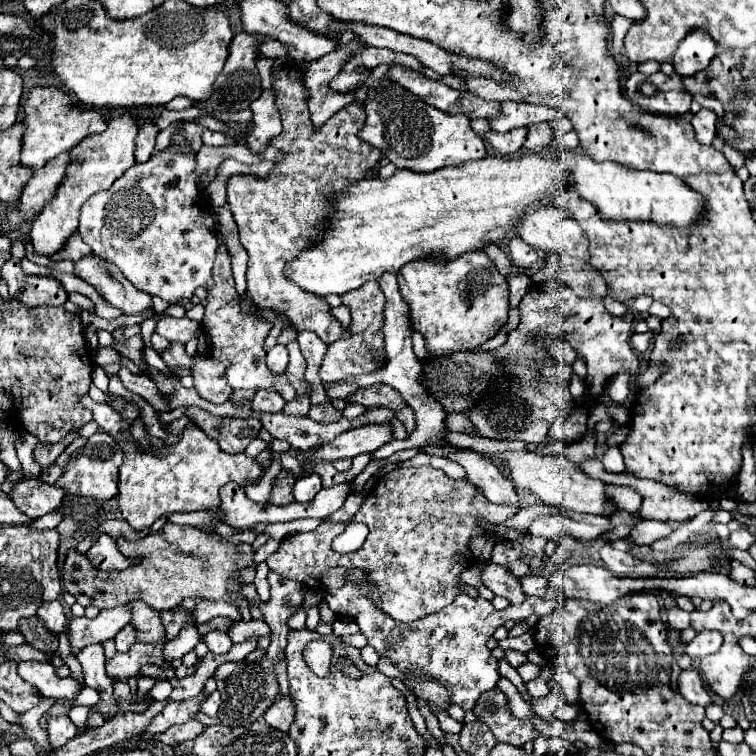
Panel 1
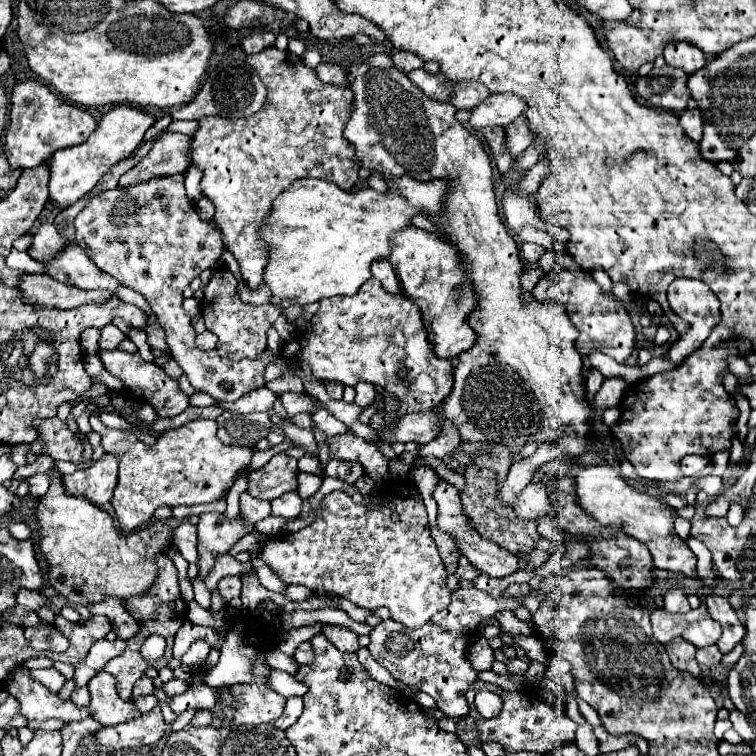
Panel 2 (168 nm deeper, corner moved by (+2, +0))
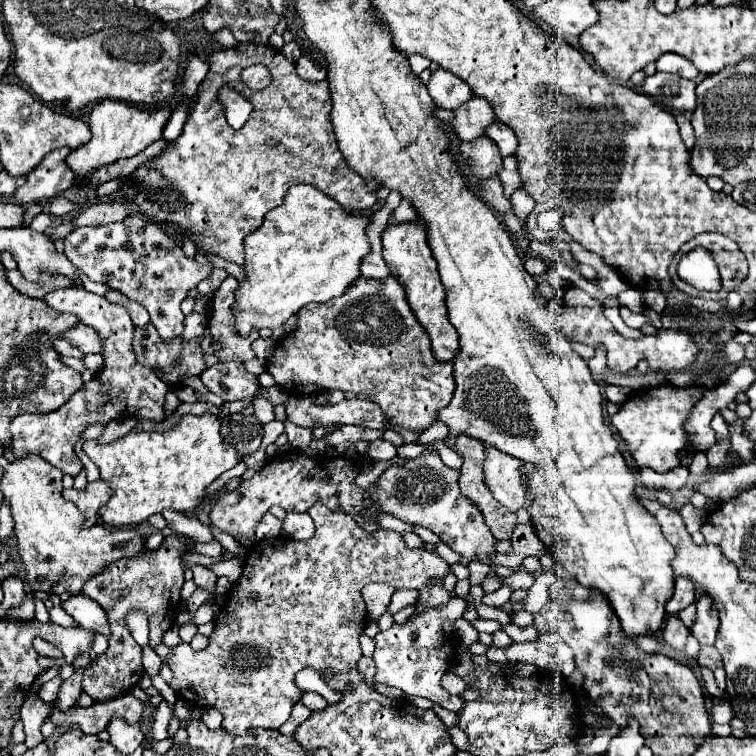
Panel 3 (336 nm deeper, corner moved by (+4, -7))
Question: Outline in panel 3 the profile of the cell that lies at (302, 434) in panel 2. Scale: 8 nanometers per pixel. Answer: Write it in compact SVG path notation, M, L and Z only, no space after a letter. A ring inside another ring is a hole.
M256 397L254 399L254 407L256 407L254 415L258 417L260 423L266 423L266 421L272 421L274 419L274 405L270 401L266 401L262 397Z

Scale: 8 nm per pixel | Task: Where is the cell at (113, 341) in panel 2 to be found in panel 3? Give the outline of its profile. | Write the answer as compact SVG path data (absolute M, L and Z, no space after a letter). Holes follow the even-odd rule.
M76 325L64 335L72 345L82 349L84 353L100 353L102 351L102 337L98 337L98 331L86 327L86 325Z

